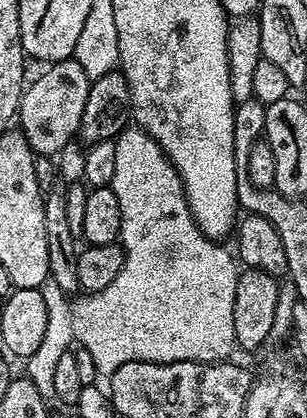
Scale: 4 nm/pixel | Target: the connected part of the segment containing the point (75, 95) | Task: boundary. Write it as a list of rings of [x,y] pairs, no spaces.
[[[71,57],[51,63],[45,68],[46,71],[34,84],[27,86],[22,93],[22,102],[18,104],[17,122],[20,124],[20,130],[23,137],[28,141],[28,145],[34,150],[35,155],[57,156],[57,151],[62,151],[78,135],[78,126],[80,117],[84,117],[84,105],[88,101],[90,84],[92,80],[85,75],[84,69],[80,67],[77,61]]]

